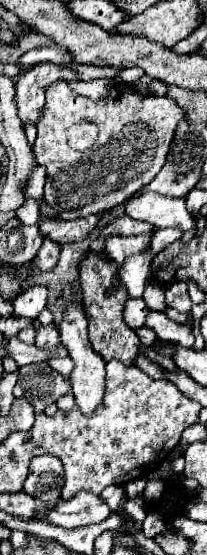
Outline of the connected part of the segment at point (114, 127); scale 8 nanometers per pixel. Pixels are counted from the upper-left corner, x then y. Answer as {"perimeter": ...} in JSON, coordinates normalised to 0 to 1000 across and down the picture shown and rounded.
{"perimeter":[[[304,148],[246,151],[217,173],[227,187],[179,227],[169,285],[227,303],[227,368],[324,375],[266,396],[353,396],[604,368],[787,303],[855,223],[903,209],[845,180],[671,177],[604,151],[556,151],[536,169],[469,184],[362,169]]]}

